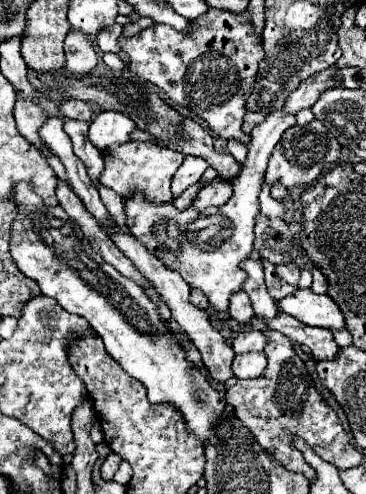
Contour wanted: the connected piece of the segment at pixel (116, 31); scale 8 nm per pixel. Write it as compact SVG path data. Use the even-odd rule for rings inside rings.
M115 23L111 27L104 28L104 30L100 30L98 34L98 38L96 40L98 48L103 52L114 52L118 54L124 63L128 65L130 63L130 59L118 46L118 38L122 35L123 26Z

